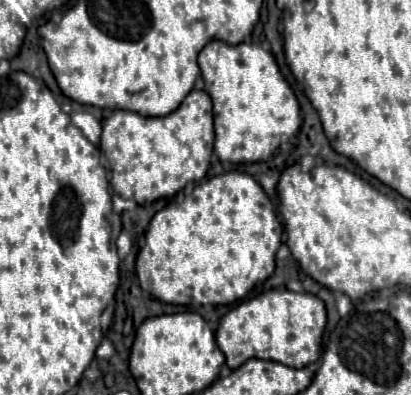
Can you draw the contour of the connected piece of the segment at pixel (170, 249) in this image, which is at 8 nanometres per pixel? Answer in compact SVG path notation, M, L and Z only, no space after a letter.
M231 171L213 177L185 195L181 205L167 205L151 219L135 263L139 285L159 301L173 305L231 305L275 273L275 253L281 247L281 235L283 225L277 219L273 201L251 175Z

